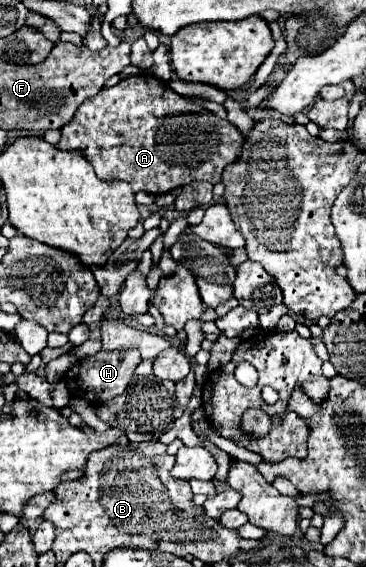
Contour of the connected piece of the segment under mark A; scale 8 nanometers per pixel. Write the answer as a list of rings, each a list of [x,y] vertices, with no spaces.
[[[151,73],[131,75],[121,79],[115,87],[101,89],[97,97],[89,97],[77,109],[73,121],[63,125],[59,149],[81,149],[101,179],[121,179],[131,183],[133,191],[145,191],[151,195],[167,193],[175,187],[183,187],[191,181],[219,183],[225,165],[233,163],[243,147],[243,133],[227,119],[205,111],[203,107],[187,101],[171,91],[165,81],[157,81]]]

